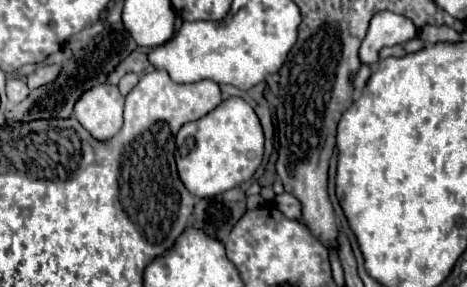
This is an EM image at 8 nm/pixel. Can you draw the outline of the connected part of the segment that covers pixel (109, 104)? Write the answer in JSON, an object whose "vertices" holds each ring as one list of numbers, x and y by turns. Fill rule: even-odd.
{"vertices":[[97,85,81,95,75,117,97,141,109,141,123,127,123,101,117,87]]}

